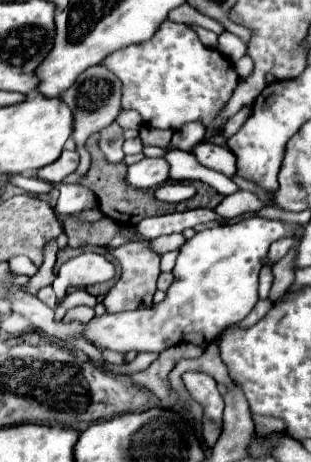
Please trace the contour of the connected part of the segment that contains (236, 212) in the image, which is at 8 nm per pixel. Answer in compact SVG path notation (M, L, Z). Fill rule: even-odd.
M239 190L239 192L227 196L215 208L215 214L221 216L221 218L237 218L237 216L241 216L245 212L255 212L255 210L261 210L261 208L263 208L263 204L257 200L255 194Z

